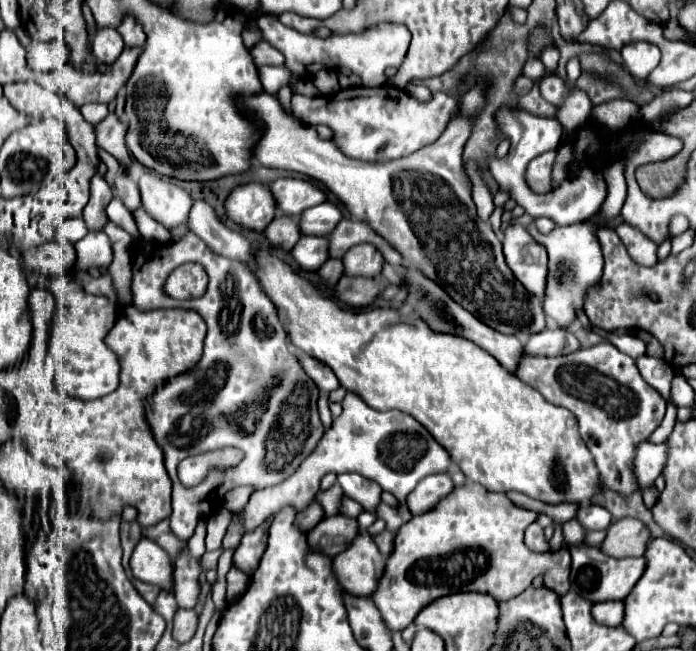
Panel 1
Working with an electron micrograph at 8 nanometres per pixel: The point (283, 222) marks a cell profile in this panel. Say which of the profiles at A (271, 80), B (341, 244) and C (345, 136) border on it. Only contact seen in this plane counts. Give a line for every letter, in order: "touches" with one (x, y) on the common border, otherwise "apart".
A: apart
B: apart
C: apart

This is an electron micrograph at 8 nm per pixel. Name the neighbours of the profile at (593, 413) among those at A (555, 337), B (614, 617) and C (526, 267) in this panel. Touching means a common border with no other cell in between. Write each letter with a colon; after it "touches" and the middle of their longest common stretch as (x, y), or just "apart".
A: touches (550, 356)
B: apart
C: apart

